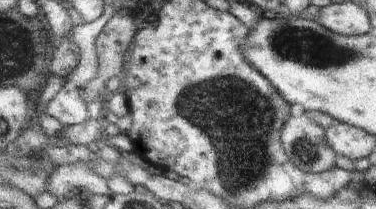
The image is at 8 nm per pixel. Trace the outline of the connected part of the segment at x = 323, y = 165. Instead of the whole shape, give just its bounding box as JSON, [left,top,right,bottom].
[280,113,336,172]

